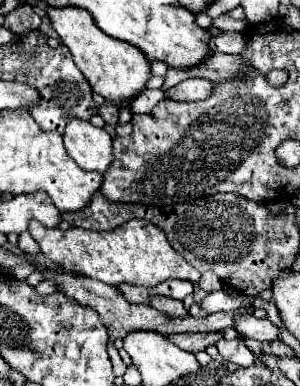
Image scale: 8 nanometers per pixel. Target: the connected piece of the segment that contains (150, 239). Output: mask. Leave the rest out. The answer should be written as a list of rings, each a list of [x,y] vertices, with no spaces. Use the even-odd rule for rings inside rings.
[[[33,220],[29,224],[29,232],[41,244],[41,252],[57,266],[69,272],[77,272],[77,274],[83,272],[85,276],[101,280],[111,286],[131,282],[137,286],[153,288],[169,278],[189,280],[193,284],[201,278],[201,274],[193,270],[189,262],[185,262],[169,246],[165,232],[147,220],[131,220],[111,232],[91,232],[91,230],[77,230],[77,228],[69,228],[69,230],[47,228],[41,222]]]

